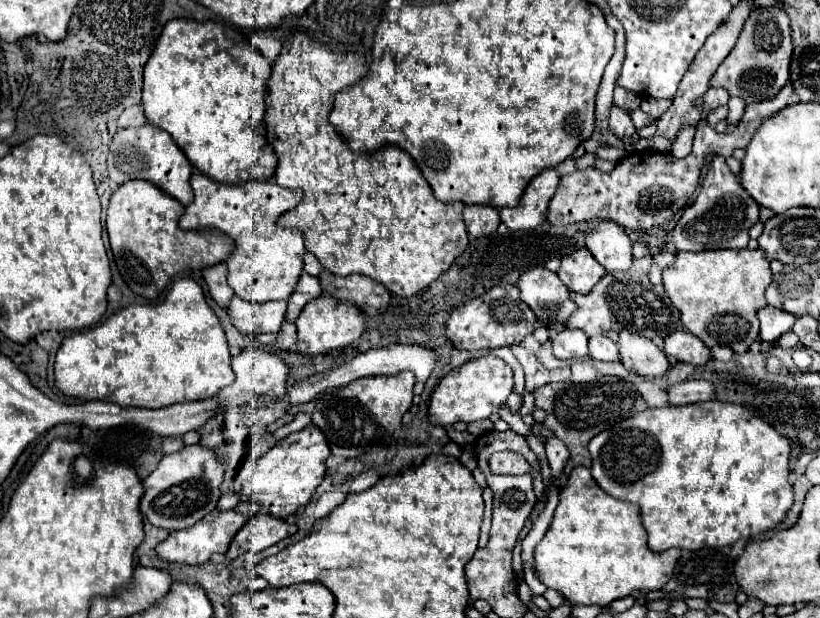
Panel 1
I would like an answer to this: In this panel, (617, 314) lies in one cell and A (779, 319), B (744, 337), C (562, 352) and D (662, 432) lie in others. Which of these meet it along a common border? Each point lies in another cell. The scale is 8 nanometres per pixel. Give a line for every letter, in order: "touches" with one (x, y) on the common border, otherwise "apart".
A: apart
B: touches (672, 303)
C: touches (577, 328)
D: apart

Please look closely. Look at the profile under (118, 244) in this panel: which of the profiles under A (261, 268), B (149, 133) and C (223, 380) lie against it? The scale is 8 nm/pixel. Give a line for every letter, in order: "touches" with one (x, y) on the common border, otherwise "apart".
A: touches (208, 226)
B: touches (156, 186)
C: touches (178, 276)

